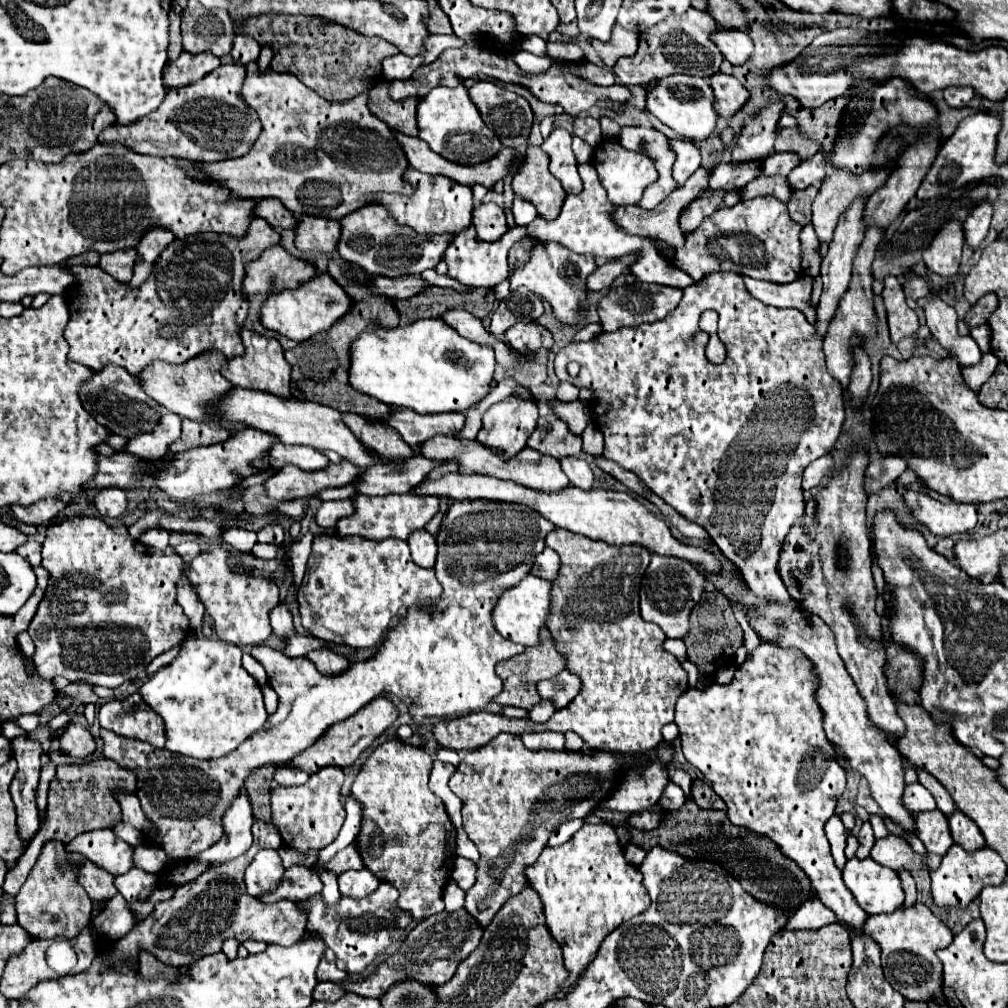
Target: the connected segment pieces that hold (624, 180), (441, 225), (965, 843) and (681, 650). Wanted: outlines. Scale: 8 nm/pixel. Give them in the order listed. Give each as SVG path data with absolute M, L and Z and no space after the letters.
M603 139L597 145L595 155L593 155L593 165L599 173L599 179L601 179L603 187L607 189L607 197L615 205L635 205L635 203L639 203L645 187L657 179L657 171L655 171L653 161L643 153L623 149L617 139Z
M415 169L405 171L405 181L413 185L413 195L381 195L381 205L389 209L389 213L401 223L409 225L419 233L453 233L457 235L465 227L471 225L471 211L473 211L473 193L471 187L455 183L445 175L429 175Z
M955 809L953 815L947 817L947 821L949 821L955 843L961 845L965 851L977 851L977 849L985 847L985 839L981 835L979 827L965 813Z
M667 639L667 641L663 643L663 647L665 647L667 653L675 655L677 661L681 661L681 663L687 659L687 655L685 655L685 643L683 643L681 639Z

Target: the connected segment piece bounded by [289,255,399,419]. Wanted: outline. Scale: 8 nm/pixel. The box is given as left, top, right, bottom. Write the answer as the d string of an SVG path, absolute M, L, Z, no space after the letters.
M341 257L329 259L329 275L345 289L345 293L353 299L353 311L349 315L341 317L329 331L321 331L313 335L313 339L307 339L299 343L295 349L289 349L289 365L291 365L291 395L301 401L315 401L329 405L333 409L339 409L341 413L357 413L363 417L385 417L389 415L389 407L381 401L375 401L371 397L365 397L347 383L347 371L349 371L349 343L359 337L359 333L369 323L379 323L383 327L397 327L399 325L399 313L395 309L393 299L385 295L377 295L371 291L371 277L365 269L357 267L355 263L347 263Z

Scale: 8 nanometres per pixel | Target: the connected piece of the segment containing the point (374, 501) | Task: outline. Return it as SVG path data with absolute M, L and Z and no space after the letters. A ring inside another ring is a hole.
M355 495L353 497L353 515L341 517L335 523L335 535L337 537L351 537L351 535L361 535L367 539L387 539L387 537L397 537L397 539L407 539L409 533L415 529L425 527L425 523L439 511L439 499L437 497L423 497L423 495L385 495L385 497L367 497L367 495Z

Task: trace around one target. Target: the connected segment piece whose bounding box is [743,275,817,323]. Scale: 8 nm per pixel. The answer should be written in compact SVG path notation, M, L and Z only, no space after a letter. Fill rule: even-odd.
M801 275L801 279L795 279L793 283L785 283L785 285L775 285L775 283L765 283L765 281L757 281L751 277L743 277L747 291L763 301L765 305L773 305L773 307L791 307L791 309L799 309L809 323L813 323L813 319L817 319L817 307L811 303L811 281L813 277L809 275Z

